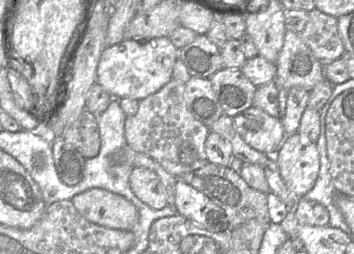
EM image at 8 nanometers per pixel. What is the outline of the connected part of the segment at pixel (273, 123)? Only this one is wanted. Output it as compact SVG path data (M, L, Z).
M251 106L233 117L234 127L252 148L274 156L286 138L281 119Z

